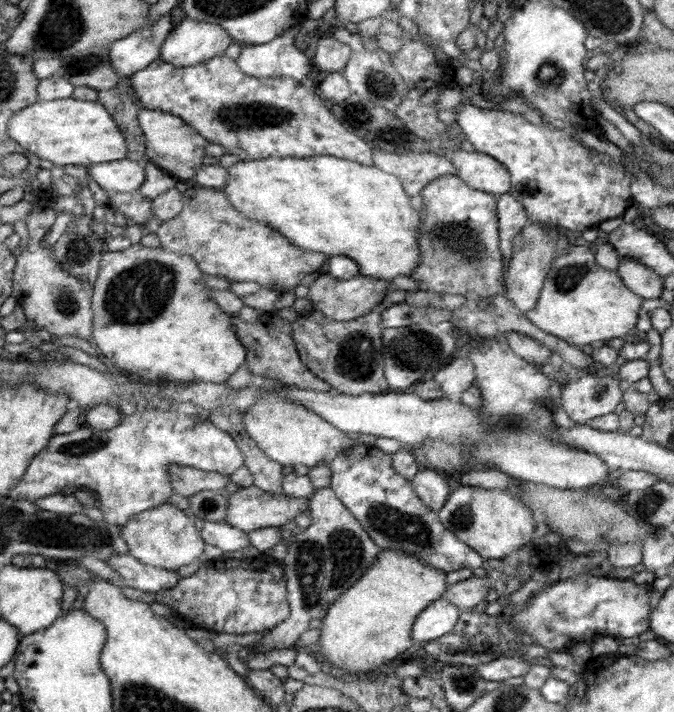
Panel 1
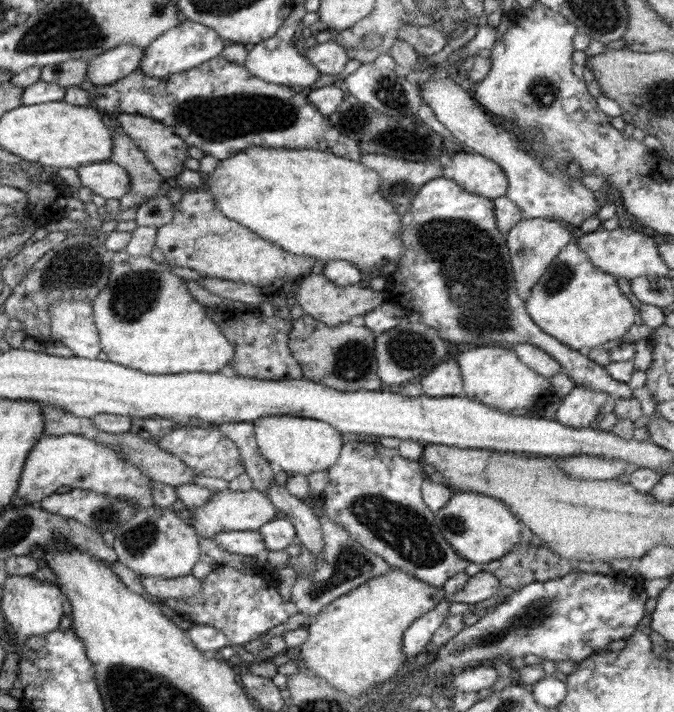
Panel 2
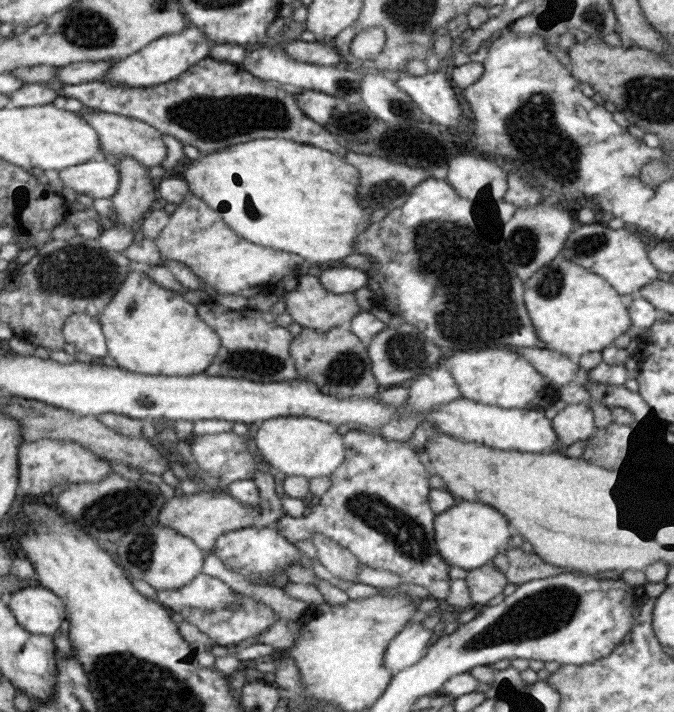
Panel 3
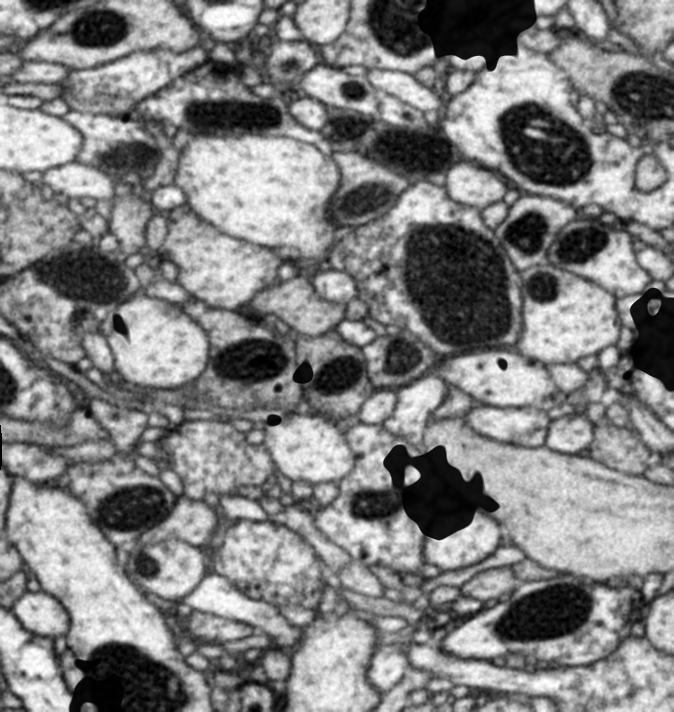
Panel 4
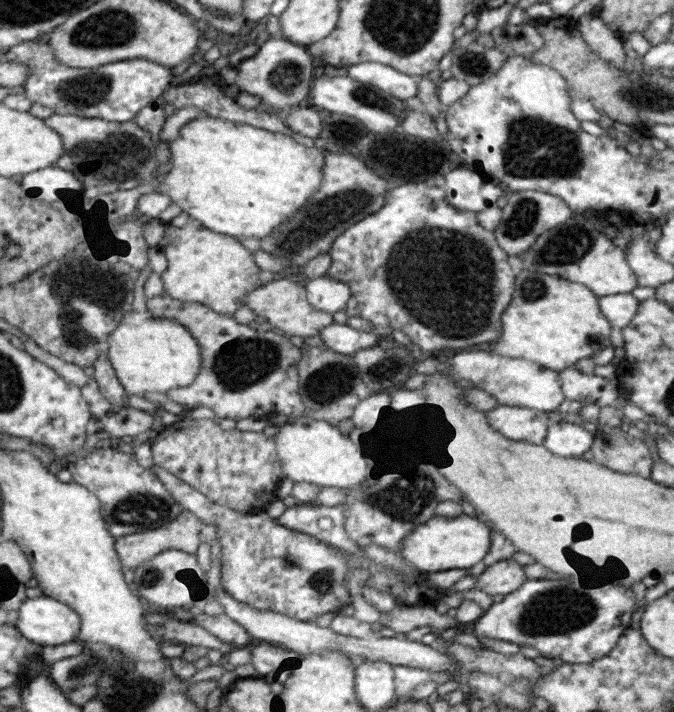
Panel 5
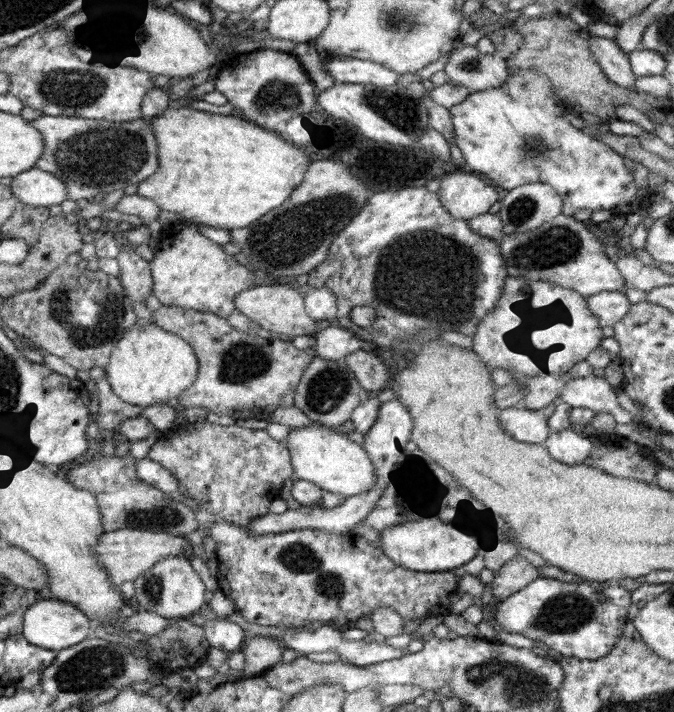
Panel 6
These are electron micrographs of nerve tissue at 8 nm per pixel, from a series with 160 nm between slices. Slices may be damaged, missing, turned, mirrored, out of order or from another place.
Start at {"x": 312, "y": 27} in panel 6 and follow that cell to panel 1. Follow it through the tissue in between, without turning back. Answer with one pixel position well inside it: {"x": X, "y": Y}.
{"x": 365, "y": 0}

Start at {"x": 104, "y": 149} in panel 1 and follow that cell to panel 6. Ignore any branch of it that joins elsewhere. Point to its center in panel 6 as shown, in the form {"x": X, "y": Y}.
{"x": 0, "y": 145}

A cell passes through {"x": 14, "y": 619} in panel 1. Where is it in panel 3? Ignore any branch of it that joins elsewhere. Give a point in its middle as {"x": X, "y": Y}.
{"x": 40, "y": 612}

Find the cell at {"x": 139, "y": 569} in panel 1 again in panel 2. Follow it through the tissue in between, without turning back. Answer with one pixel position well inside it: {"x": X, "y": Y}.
{"x": 169, "y": 589}

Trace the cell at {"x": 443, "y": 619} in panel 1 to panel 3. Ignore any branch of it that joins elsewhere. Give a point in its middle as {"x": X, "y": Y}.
{"x": 406, "y": 649}

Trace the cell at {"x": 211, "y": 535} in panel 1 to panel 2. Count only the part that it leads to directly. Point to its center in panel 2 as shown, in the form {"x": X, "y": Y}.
{"x": 250, "y": 544}

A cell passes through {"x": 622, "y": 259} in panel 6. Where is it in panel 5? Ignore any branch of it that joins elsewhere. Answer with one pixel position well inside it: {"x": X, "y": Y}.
{"x": 651, "y": 272}

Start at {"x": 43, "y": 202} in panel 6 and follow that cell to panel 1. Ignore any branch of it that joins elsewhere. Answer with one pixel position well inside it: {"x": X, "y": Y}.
{"x": 126, "y": 176}

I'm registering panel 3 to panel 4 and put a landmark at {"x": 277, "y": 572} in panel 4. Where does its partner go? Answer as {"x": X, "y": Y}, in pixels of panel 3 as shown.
{"x": 277, "y": 572}

